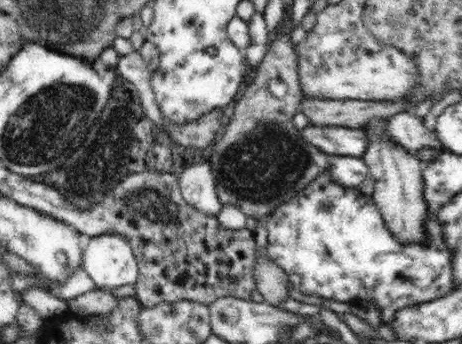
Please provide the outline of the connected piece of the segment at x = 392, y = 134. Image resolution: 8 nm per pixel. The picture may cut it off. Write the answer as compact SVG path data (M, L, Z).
M413 112L394 114L386 124L386 135L416 156L417 150L428 147L438 154L444 152L444 146L435 137L435 131L426 129L424 120L417 118Z

